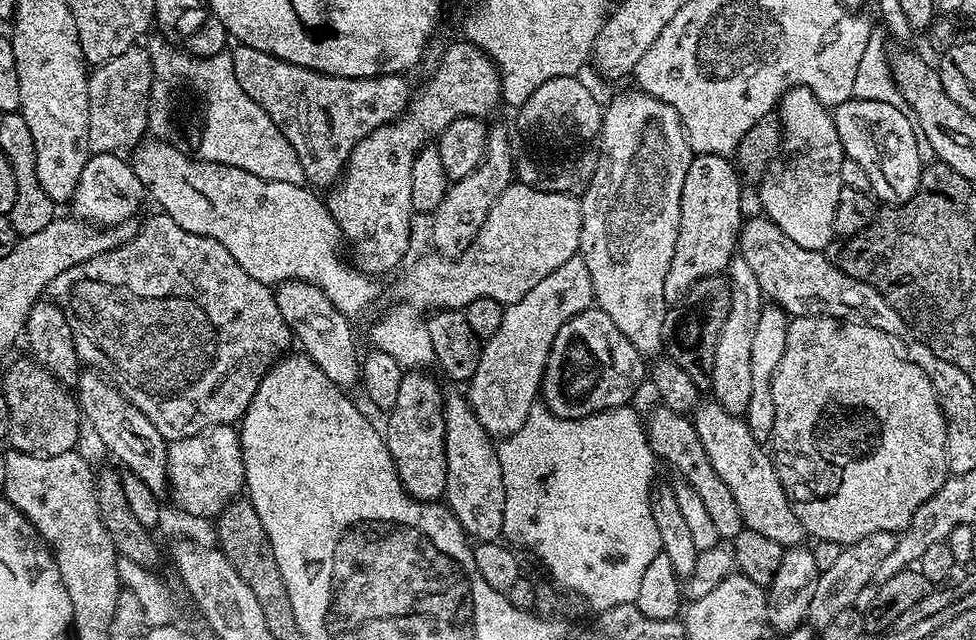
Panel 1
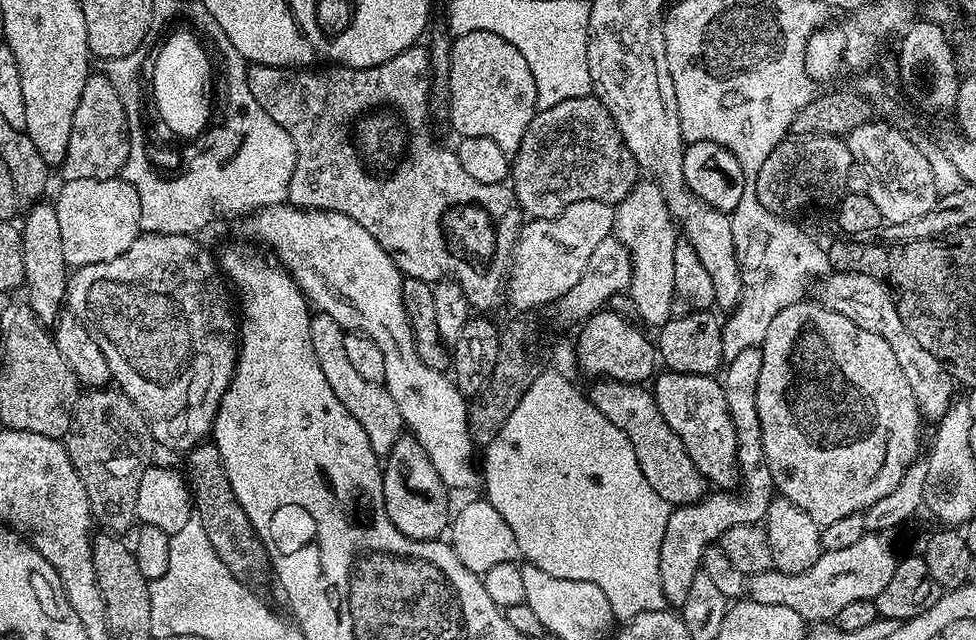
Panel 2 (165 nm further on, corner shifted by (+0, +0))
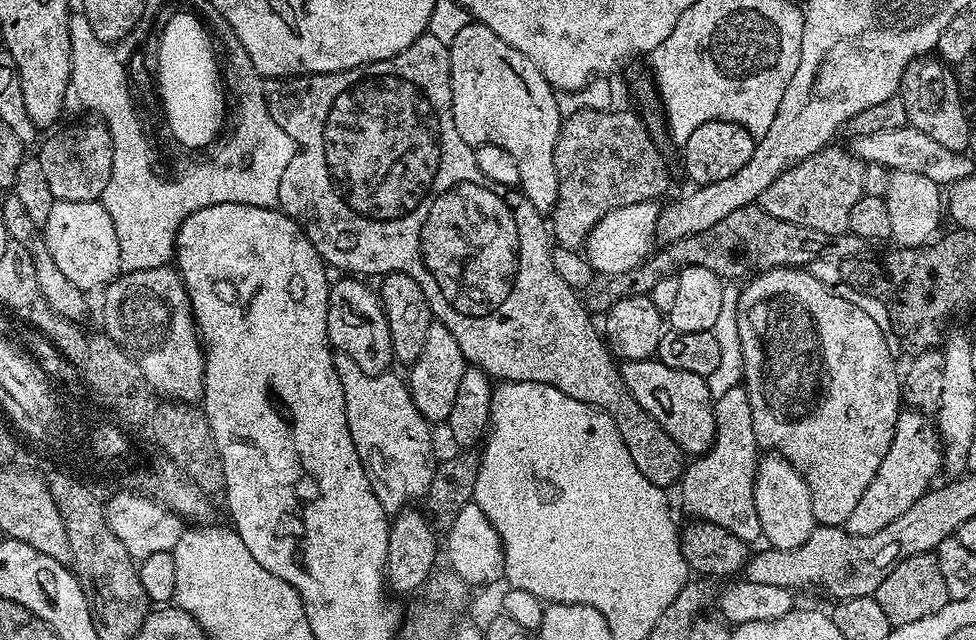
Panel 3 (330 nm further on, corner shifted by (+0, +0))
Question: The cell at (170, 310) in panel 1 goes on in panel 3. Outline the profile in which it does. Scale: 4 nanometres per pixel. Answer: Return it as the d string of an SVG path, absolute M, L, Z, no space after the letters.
M165 266L154 270L124 272L103 289L104 328L103 331L122 350L134 358L148 380L149 389L172 402L196 402L204 394L204 348L196 326L196 317L192 315L192 303L188 291L184 289L184 280L175 267Z

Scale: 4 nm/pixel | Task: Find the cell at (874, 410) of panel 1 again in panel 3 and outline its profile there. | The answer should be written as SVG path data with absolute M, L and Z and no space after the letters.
M803 267L769 268L753 275L748 285L740 288L740 305L738 306L738 338L742 346L744 359L743 387L748 389L750 410L754 414L754 438L761 449L778 454L798 470L798 474L806 482L810 490L810 506L814 510L814 518L820 526L847 525L854 506L858 506L858 498L862 498L862 490L874 482L874 474L878 474L878 466L882 466L882 458L886 458L886 450L890 450L890 442L894 438L896 423L902 411L901 373L892 361L892 348L880 329L880 324L867 312L867 307L846 302L838 293L824 287L824 283L810 270Z

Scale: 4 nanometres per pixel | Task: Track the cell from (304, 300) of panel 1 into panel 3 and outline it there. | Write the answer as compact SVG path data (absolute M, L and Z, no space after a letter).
M336 352L333 360L346 398L347 425L367 481L385 515L397 515L408 502L423 499L433 481L438 455L434 450L431 423L415 406L409 385L394 372L368 375L358 362L341 352Z

